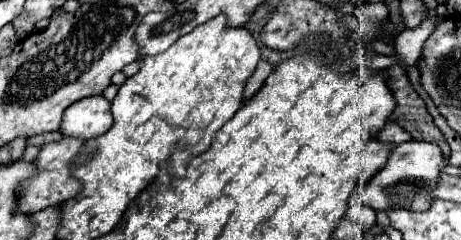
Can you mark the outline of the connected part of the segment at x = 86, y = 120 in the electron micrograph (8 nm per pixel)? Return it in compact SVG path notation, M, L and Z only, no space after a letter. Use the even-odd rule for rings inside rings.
M103 95L85 97L81 101L75 101L63 115L61 131L67 137L77 139L91 139L99 137L105 131L109 131L113 125L113 113L111 113L111 101L107 101Z

